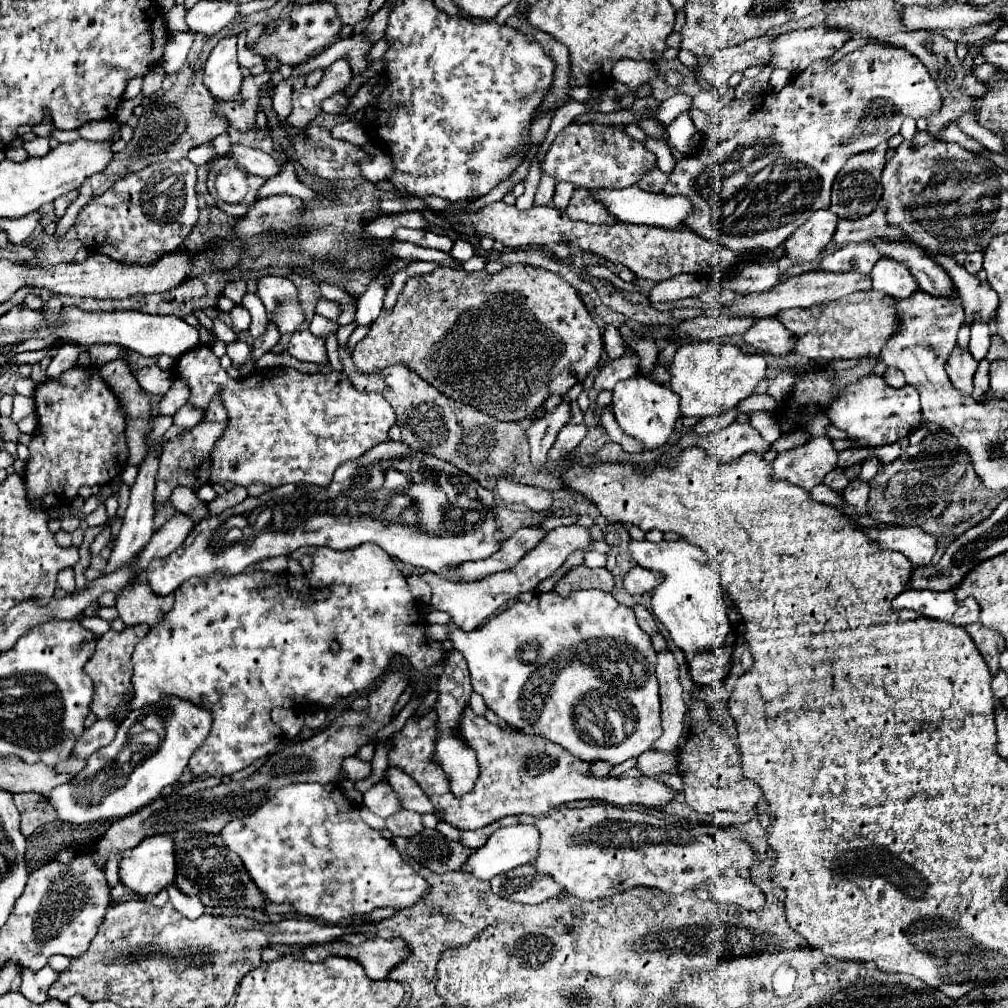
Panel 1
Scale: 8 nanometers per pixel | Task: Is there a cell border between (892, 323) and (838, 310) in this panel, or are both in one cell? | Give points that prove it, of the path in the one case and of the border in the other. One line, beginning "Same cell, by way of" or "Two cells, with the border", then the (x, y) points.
Same cell, by way of (863, 323)

